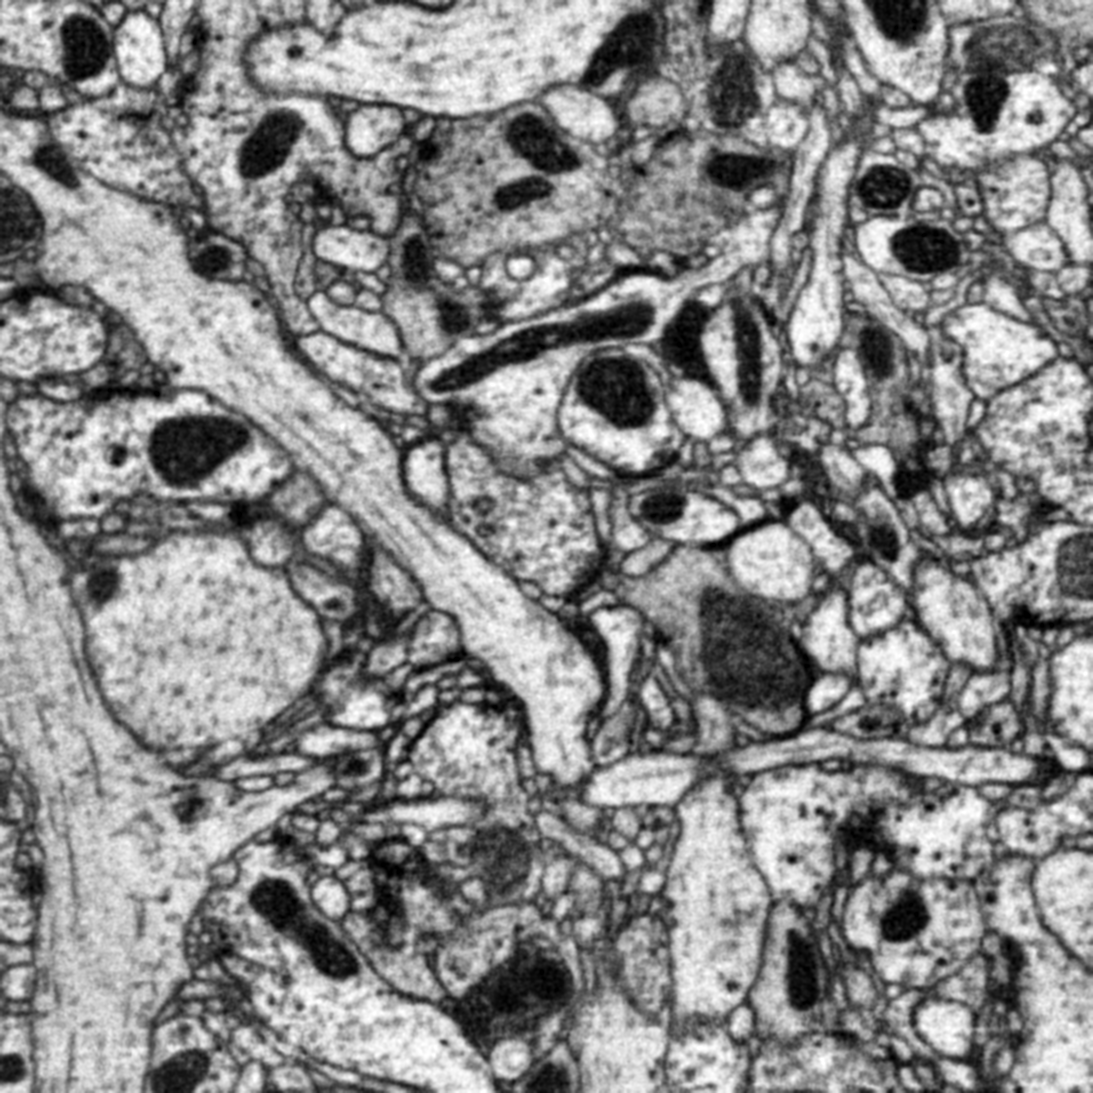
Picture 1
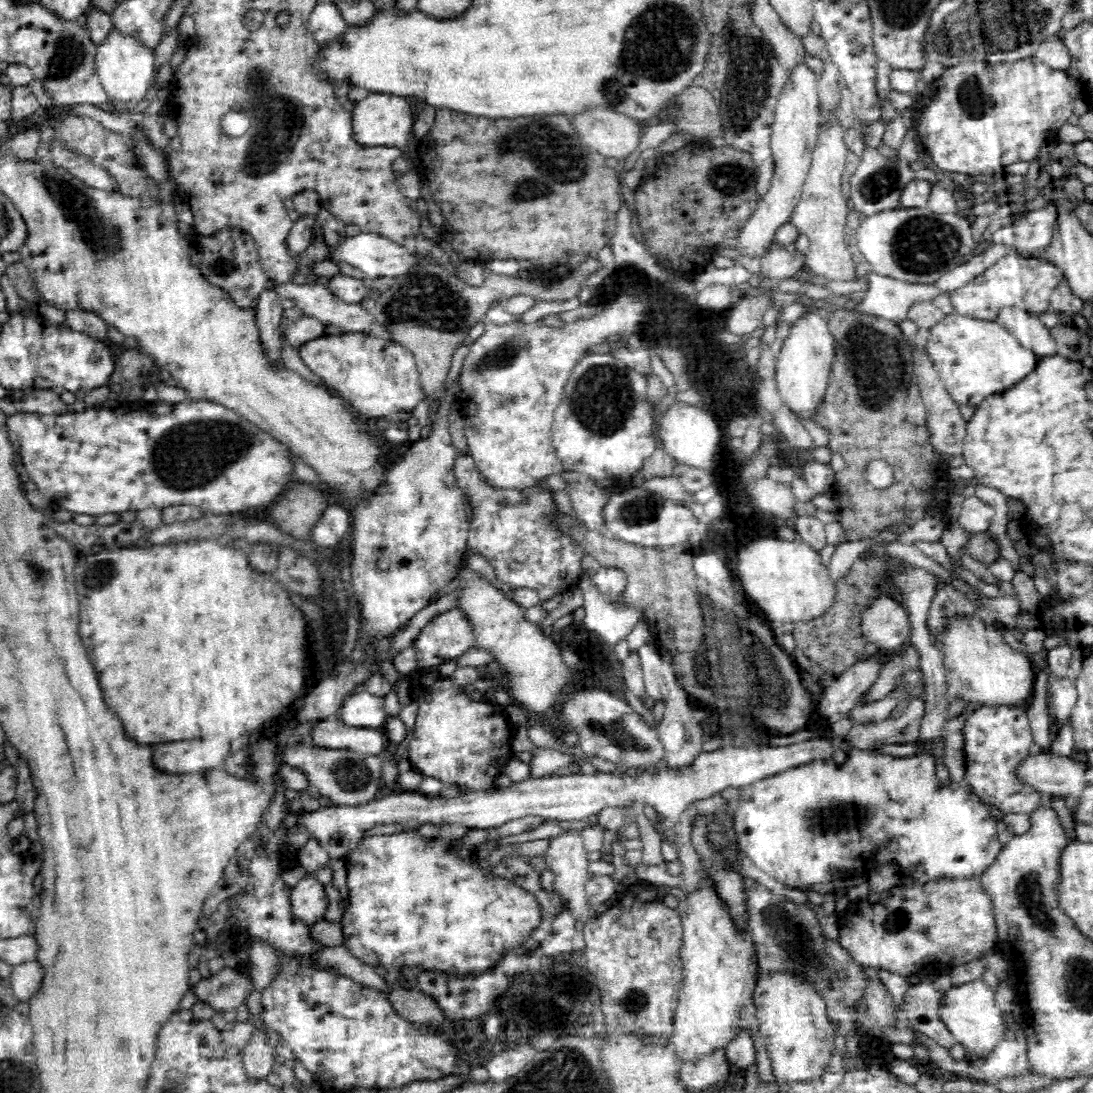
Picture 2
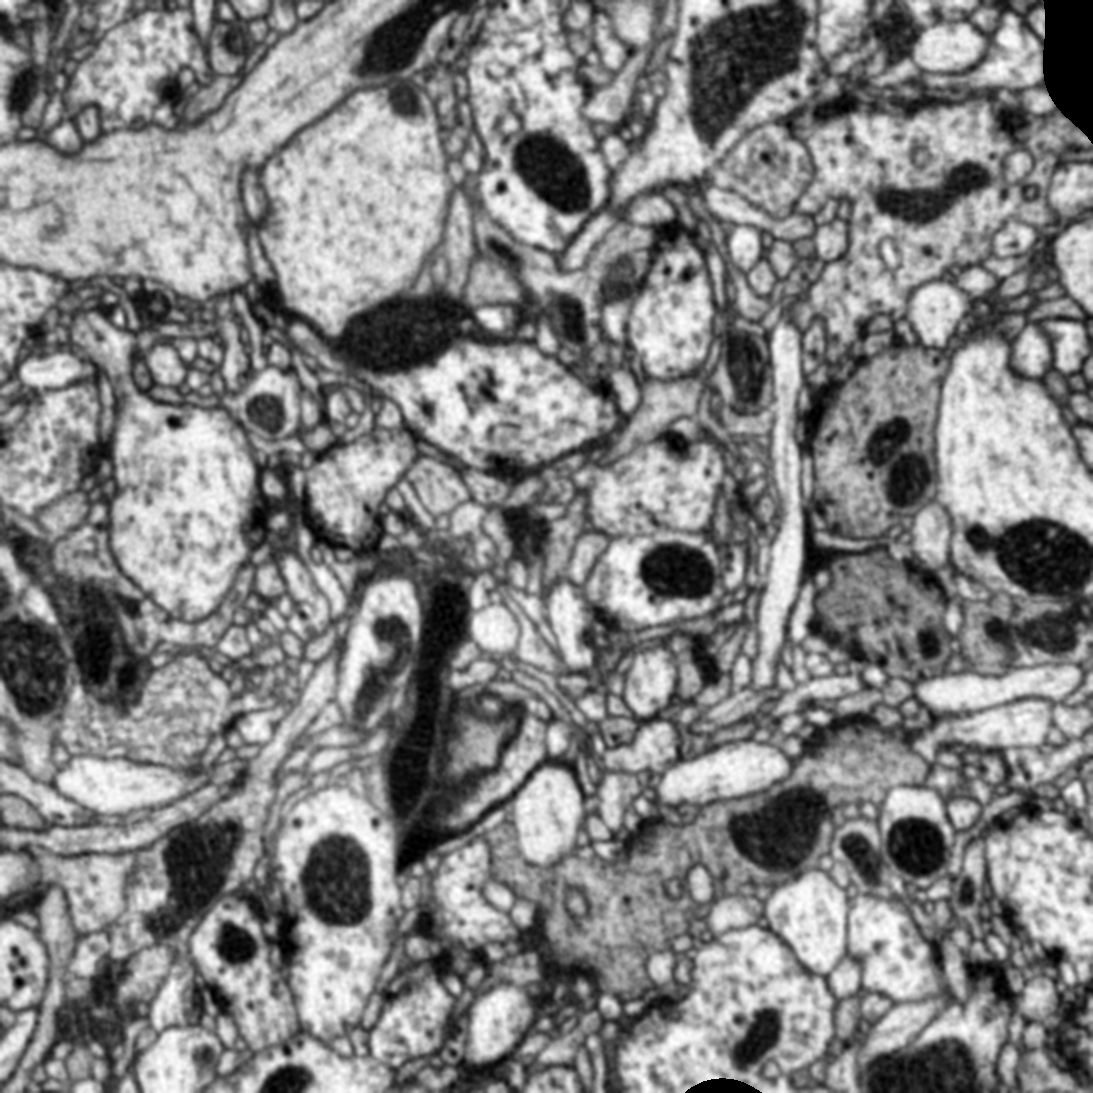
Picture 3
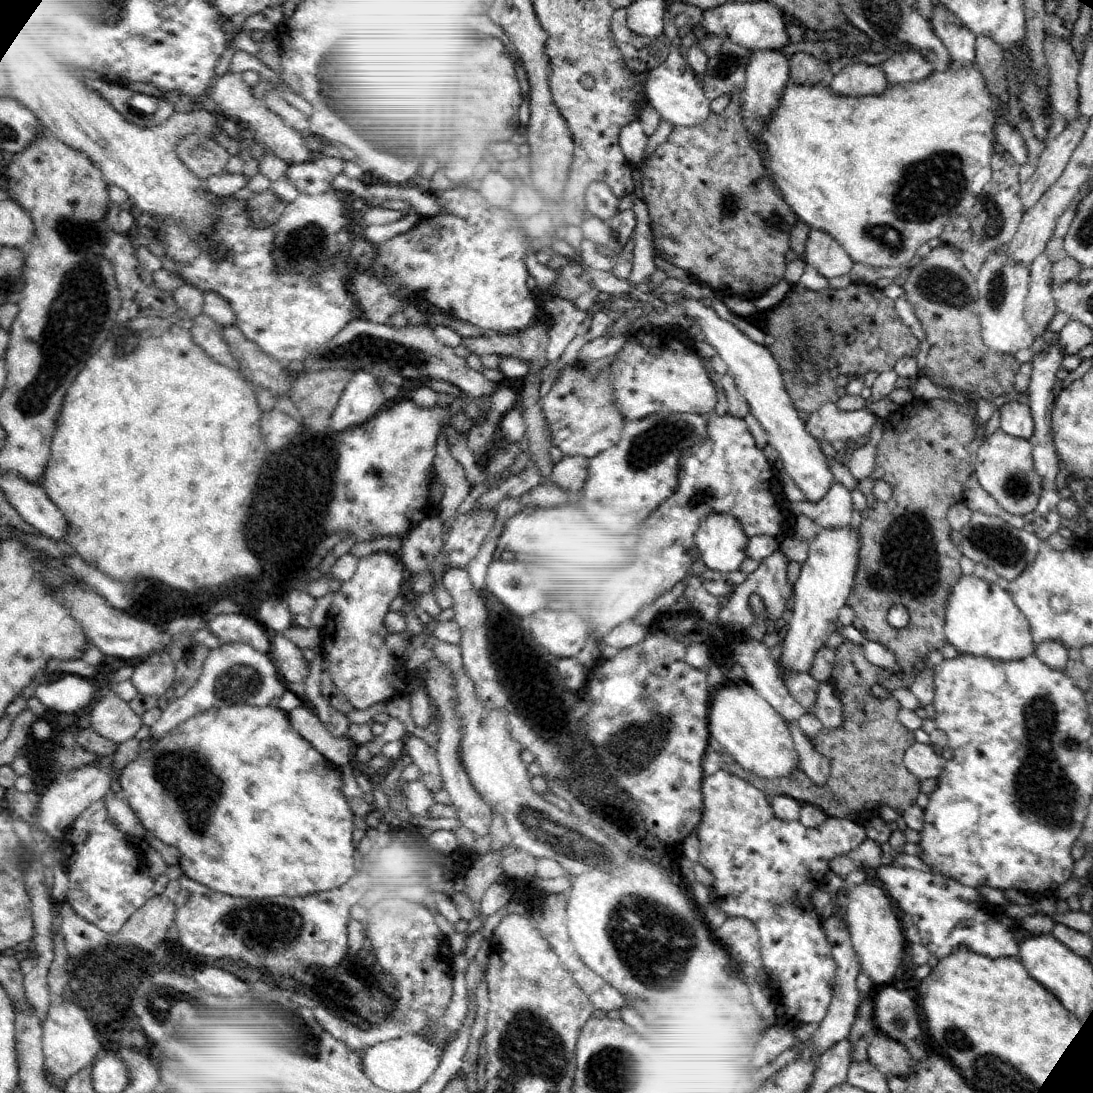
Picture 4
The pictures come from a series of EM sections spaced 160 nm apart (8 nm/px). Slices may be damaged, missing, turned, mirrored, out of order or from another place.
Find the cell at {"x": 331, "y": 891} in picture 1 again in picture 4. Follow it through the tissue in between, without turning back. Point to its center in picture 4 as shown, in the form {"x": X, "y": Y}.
{"x": 112, "y": 718}

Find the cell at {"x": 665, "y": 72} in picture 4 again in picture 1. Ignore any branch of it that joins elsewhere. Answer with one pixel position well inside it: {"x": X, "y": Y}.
{"x": 368, "y": 130}

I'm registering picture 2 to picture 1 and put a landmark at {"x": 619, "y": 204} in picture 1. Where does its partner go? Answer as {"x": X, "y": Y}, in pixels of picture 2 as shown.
{"x": 625, "y": 209}

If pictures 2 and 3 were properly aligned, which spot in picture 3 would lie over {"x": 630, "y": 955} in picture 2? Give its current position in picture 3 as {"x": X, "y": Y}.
{"x": 168, "y": 702}

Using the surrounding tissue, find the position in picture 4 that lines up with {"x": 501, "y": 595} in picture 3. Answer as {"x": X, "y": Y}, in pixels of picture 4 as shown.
{"x": 545, "y": 598}

